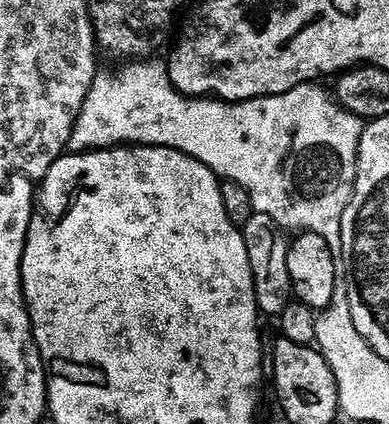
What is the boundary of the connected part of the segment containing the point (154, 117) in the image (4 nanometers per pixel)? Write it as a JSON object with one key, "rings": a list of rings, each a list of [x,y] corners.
{"rings":[[[132,58],[121,66],[117,72],[97,71],[96,77],[92,79],[90,90],[86,90],[86,98],[82,102],[82,110],[78,110],[78,118],[72,127],[72,133],[68,139],[68,152],[86,152],[94,148],[111,148],[117,144],[157,144],[173,148],[179,152],[185,152],[190,158],[202,162],[208,169],[216,175],[221,181],[233,180],[238,182],[250,194],[253,212],[270,214],[274,222],[288,234],[299,234],[302,232],[313,232],[322,238],[326,238],[326,246],[334,253],[340,252],[340,227],[342,226],[342,210],[350,202],[350,194],[354,186],[356,177],[356,151],[360,135],[364,129],[365,121],[353,114],[347,112],[345,108],[340,107],[331,95],[328,96],[319,87],[316,82],[299,84],[282,94],[273,96],[255,96],[249,100],[218,100],[215,98],[205,98],[203,96],[183,96],[170,82],[168,77],[168,66],[160,58]]]}

